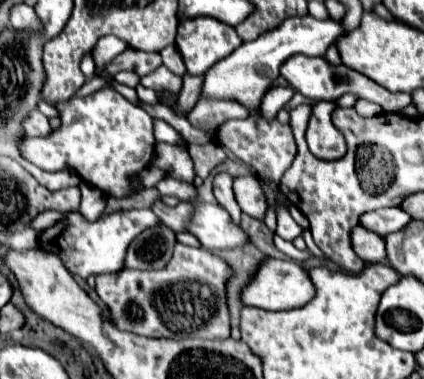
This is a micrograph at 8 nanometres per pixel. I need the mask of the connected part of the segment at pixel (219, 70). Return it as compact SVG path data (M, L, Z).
M294 16L284 20L284 24L268 34L262 34L254 42L242 42L240 48L236 48L230 56L216 62L206 74L204 74L204 90L202 96L206 98L218 98L218 100L238 100L246 108L250 108L252 116L258 116L258 106L274 78L278 78L280 66L292 56L292 54L304 54L304 56L324 56L328 46L336 40L346 36L346 30L342 22L338 20L316 20L312 16Z

